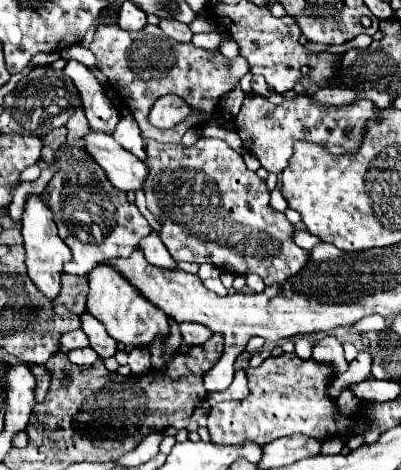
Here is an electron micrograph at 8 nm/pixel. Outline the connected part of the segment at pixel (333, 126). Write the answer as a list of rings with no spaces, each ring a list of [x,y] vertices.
[[[255,95],[253,99],[245,99],[239,115],[235,117],[235,129],[243,139],[243,147],[259,159],[263,169],[269,173],[281,173],[293,155],[295,141],[323,143],[333,155],[355,153],[363,141],[369,121],[379,121],[379,109],[369,99],[357,99],[341,107],[315,107],[309,97],[297,95],[295,99],[277,107]]]

